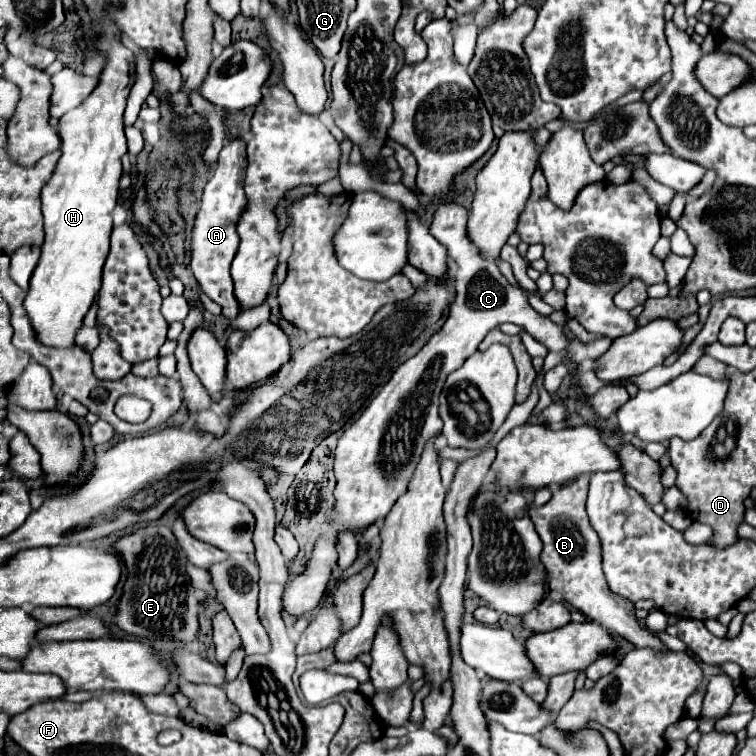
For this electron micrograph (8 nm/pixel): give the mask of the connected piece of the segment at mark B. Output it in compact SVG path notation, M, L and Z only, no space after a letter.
M579 476L555 488L553 498L547 504L529 508L531 522L535 524L535 530L543 540L541 562L547 570L549 590L559 592L567 604L583 612L589 620L595 620L609 632L627 638L637 648L665 650L659 638L651 636L647 630L643 630L637 624L633 604L627 602L627 598L621 598L607 588L607 582L601 570L601 540L595 534L593 526L589 524L589 518L585 512L587 486L589 486L589 478Z

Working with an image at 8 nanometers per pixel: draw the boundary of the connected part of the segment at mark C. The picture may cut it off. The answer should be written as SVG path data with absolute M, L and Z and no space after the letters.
M441 202L435 208L429 230L441 244L445 244L449 258L457 262L457 272L453 278L455 298L449 318L443 328L419 350L419 354L395 370L391 380L371 400L361 418L355 420L339 438L335 450L337 486L333 490L333 518L317 538L305 570L285 588L283 606L291 616L303 616L321 604L333 564L337 564L339 536L343 532L351 532L355 536L363 534L373 522L385 518L397 498L407 492L407 484L413 478L425 444L441 434L443 424L439 418L439 394L447 376L477 350L489 330L503 322L515 322L543 342L551 352L559 352L567 346L567 340L563 340L563 328L553 324L547 316L537 314L529 306L525 292L511 286L499 268L479 254L479 248L469 240L467 210L463 206L455 202Z

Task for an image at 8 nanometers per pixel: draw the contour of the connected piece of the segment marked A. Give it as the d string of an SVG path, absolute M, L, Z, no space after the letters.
M241 138L227 142L219 154L219 166L205 186L201 210L195 218L193 238L191 238L191 270L193 270L201 290L223 308L223 314L229 320L233 320L239 314L239 306L233 296L229 266L239 248L237 222L239 222L243 210L247 208L247 196L243 190L245 168L247 168L245 142Z

